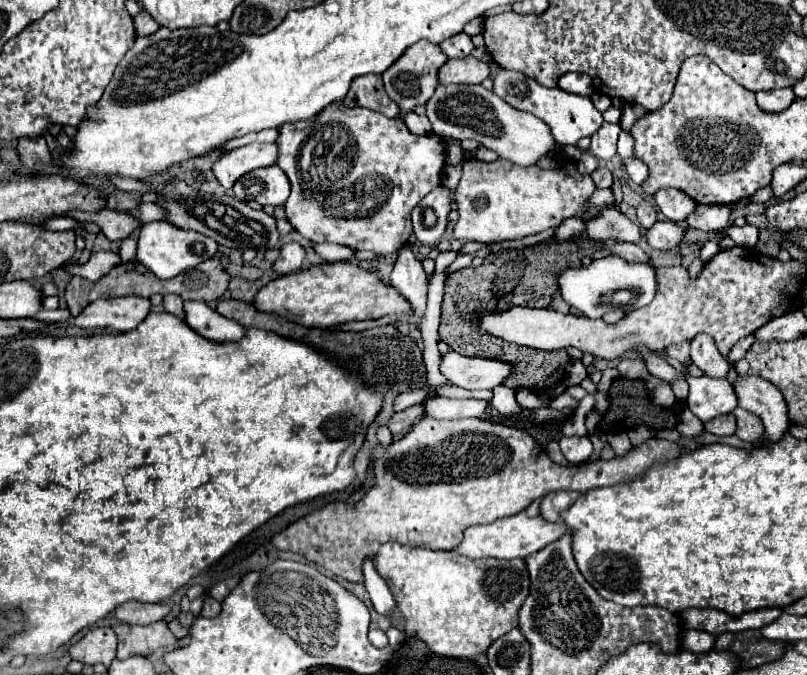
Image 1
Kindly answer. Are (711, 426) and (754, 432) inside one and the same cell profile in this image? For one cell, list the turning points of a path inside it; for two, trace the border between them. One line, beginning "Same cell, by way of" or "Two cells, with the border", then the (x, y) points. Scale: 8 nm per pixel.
Two cells, with the border (733, 412), (737, 420), (737, 428), (735, 434)

